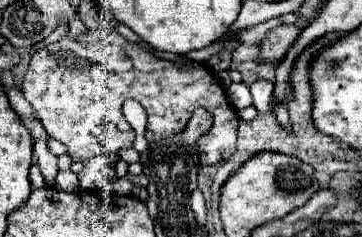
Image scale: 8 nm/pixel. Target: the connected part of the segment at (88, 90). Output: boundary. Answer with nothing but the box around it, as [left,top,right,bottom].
[23,32,237,166]

